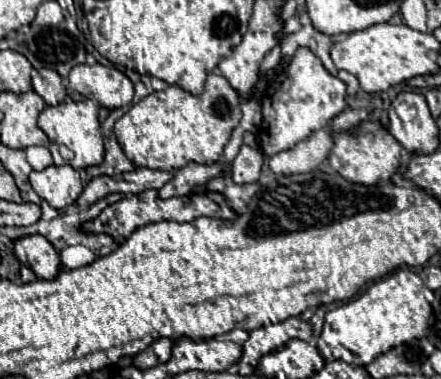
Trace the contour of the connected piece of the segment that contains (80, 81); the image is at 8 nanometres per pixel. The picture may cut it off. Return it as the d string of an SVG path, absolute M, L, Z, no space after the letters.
M79 64L69 74L67 94L79 92L105 108L121 108L133 100L133 82L117 68L103 64Z

